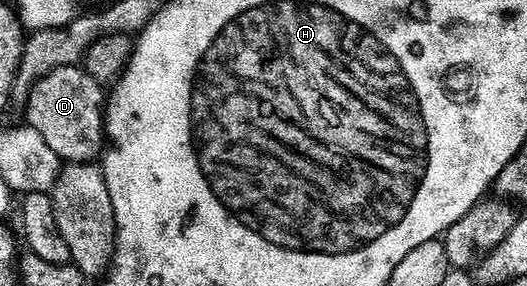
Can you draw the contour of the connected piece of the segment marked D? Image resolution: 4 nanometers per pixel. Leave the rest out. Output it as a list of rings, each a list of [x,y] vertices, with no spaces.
[[[83,66],[54,68],[33,85],[25,101],[25,122],[43,136],[48,147],[56,151],[59,160],[71,164],[87,164],[103,152],[106,143],[106,91],[103,84],[88,75]]]

